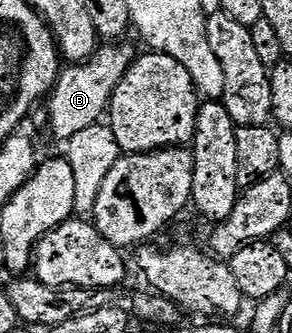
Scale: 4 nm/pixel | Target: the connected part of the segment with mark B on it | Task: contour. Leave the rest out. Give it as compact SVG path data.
M102 46L88 60L67 65L57 75L46 105L48 104L50 128L61 142L66 142L78 132L95 125L105 115L113 90L117 88L133 59L134 52L126 46Z

